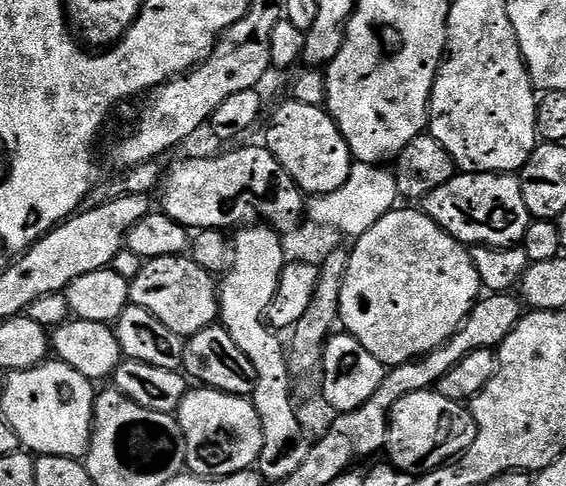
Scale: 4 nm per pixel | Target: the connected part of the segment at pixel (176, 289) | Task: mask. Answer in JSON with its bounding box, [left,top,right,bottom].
[129,256,219,336]

